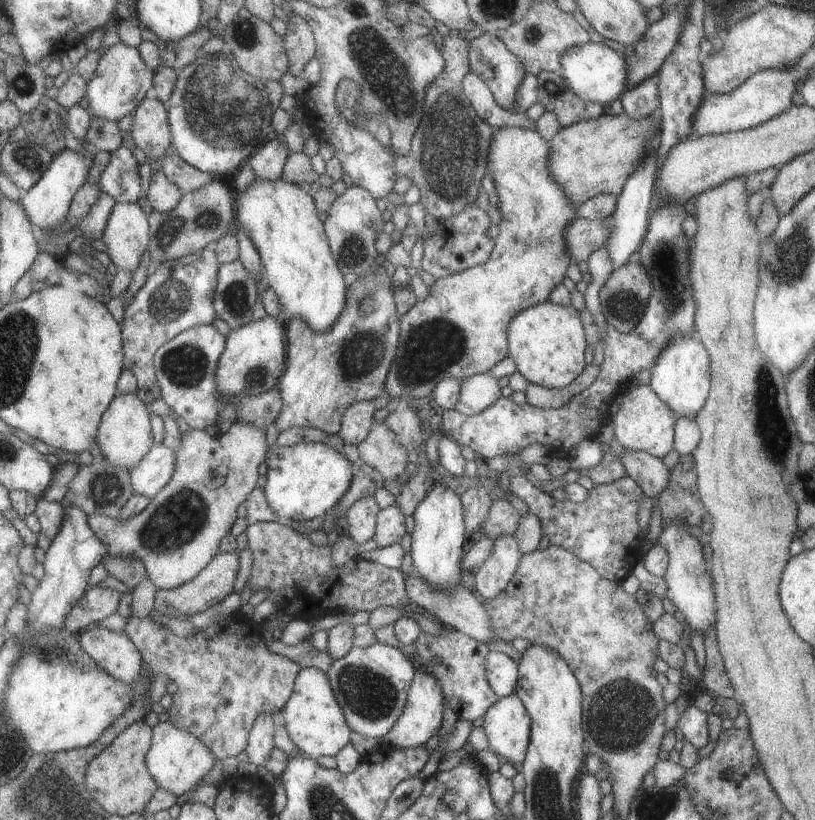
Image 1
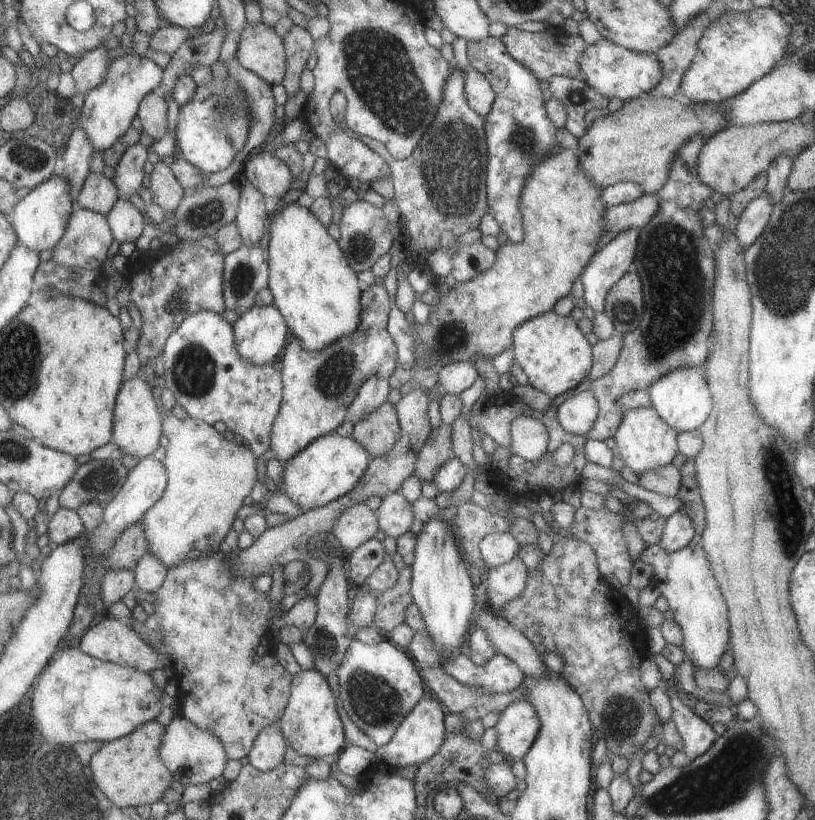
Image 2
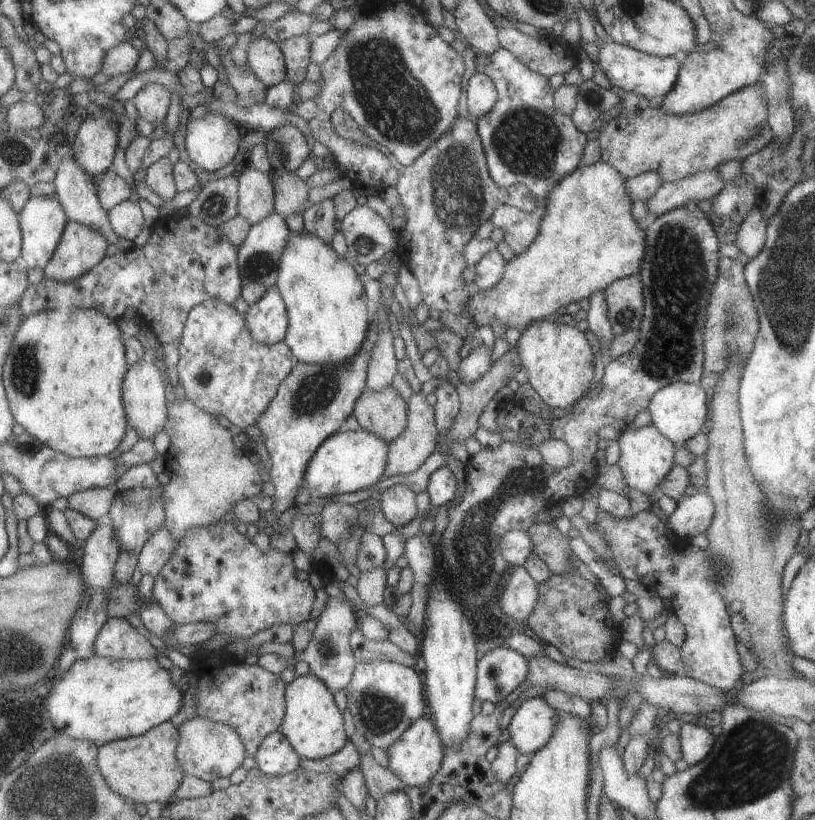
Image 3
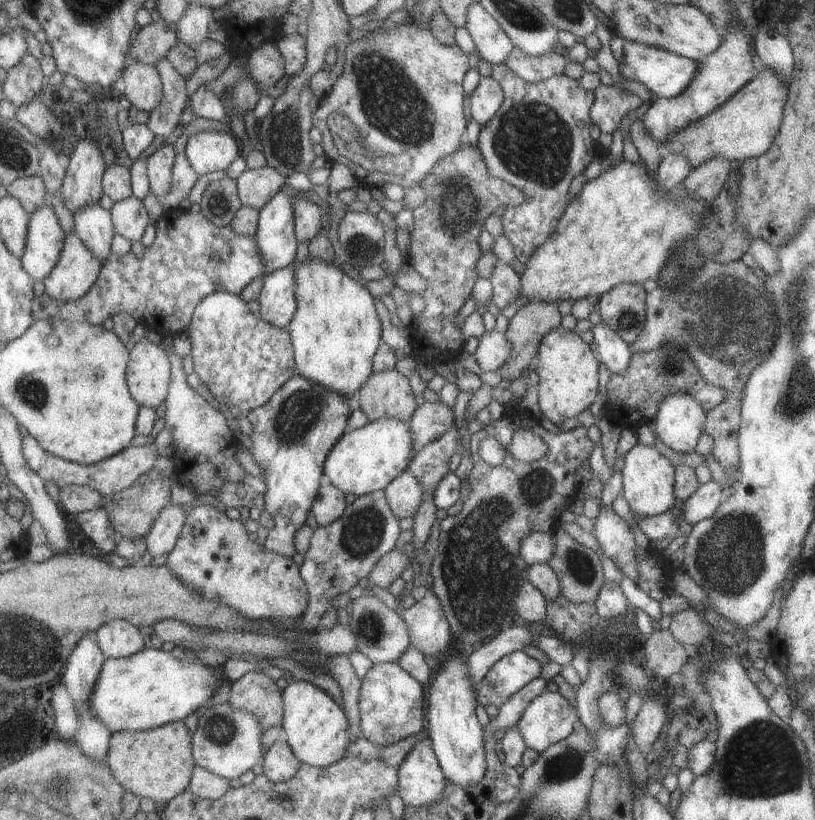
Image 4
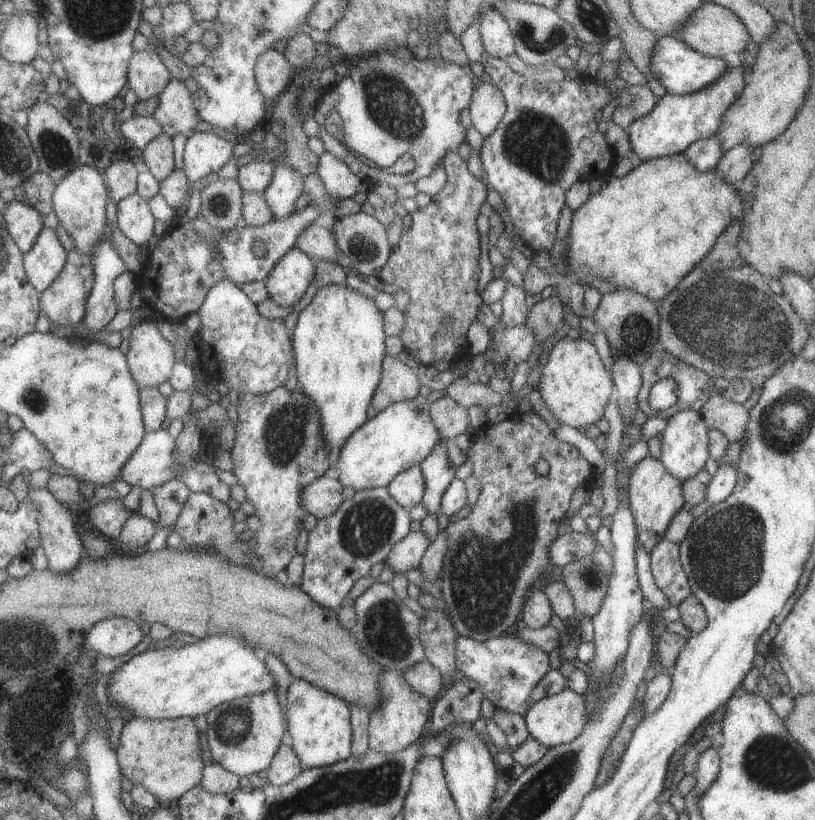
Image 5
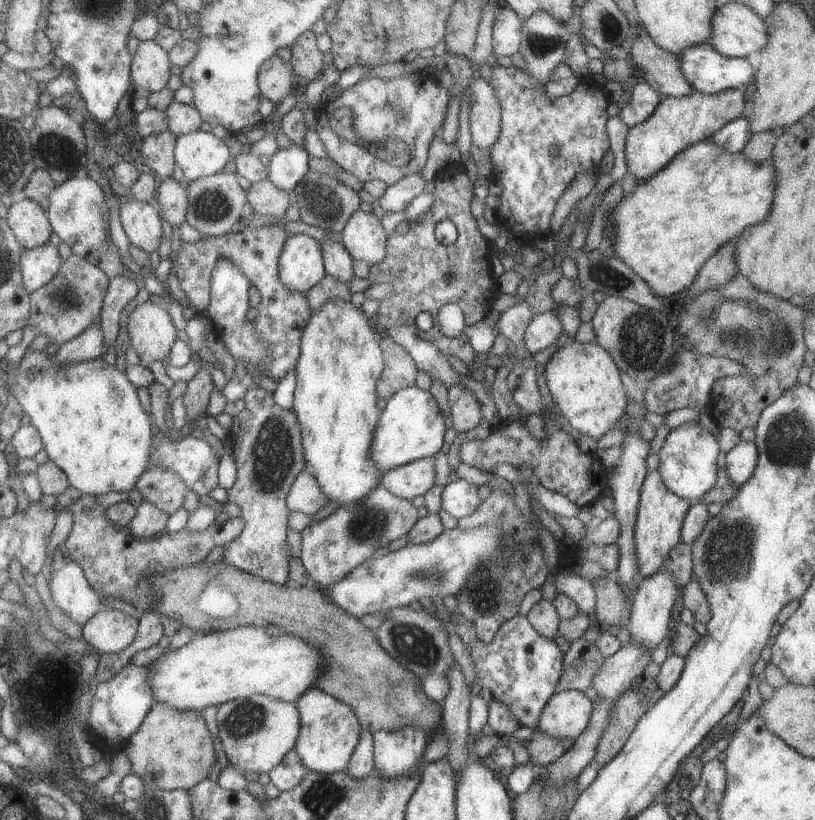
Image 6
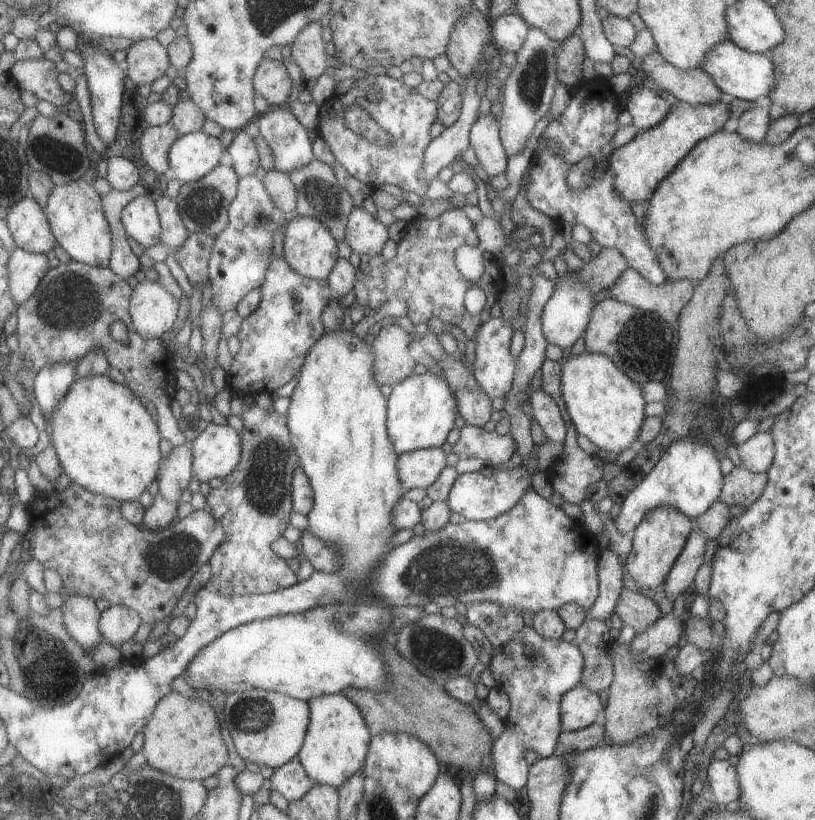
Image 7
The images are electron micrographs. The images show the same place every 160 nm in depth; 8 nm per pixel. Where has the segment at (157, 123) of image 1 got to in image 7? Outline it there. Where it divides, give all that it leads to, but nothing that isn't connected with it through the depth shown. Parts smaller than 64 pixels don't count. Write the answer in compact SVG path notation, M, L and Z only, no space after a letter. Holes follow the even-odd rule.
M158 38L135 41L127 50L124 65L127 76L136 86L153 84L163 78L171 66L168 47L163 46Z

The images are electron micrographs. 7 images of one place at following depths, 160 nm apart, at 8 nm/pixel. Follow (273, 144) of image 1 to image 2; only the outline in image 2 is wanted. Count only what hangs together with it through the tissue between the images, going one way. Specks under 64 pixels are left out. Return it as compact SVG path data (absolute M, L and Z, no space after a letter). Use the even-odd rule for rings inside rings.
M257 149L245 158L243 174L265 198L281 198L291 189L293 178L287 165L280 161L272 151Z

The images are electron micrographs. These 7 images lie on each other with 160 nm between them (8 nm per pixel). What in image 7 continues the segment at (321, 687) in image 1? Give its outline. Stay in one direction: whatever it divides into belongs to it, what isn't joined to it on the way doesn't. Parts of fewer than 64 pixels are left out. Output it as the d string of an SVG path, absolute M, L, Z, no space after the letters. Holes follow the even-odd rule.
M341 693L310 698L306 703L309 705L306 738L297 757L313 782L338 789L364 765L370 741L369 731L359 709Z

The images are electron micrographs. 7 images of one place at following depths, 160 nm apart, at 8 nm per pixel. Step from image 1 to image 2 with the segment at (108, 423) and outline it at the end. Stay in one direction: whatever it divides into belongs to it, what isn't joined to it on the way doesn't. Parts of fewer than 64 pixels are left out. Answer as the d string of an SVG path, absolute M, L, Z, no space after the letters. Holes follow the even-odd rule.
M141 377L125 381L115 407L113 442L117 443L125 454L142 459L153 454L161 446L163 434L164 415L157 408L153 388Z

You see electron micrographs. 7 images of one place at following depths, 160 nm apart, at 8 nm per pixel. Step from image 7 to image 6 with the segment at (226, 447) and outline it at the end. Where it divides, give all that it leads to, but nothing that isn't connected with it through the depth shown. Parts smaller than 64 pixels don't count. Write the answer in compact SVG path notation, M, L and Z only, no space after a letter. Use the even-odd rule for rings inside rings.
M158 432L154 436L153 453L150 456L148 470L153 467L164 467L174 470L187 483L189 490L197 494L209 494L219 487L219 458L215 456L211 444L207 444L205 437L197 439L192 436L172 440L169 435Z

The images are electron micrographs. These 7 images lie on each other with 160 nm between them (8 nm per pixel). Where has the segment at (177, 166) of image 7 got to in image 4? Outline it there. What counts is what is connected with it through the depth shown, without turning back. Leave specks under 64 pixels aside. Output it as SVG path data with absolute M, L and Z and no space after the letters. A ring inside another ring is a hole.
M200 131L189 137L185 153L194 169L205 175L216 170L225 170L239 158L239 142L233 134L224 131Z

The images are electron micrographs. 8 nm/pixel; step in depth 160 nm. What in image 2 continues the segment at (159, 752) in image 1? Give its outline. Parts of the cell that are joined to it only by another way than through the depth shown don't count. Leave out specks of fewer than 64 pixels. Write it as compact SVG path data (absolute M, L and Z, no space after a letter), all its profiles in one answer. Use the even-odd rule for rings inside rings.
M178 712L166 726L160 754L163 762L174 774L174 780L185 786L204 785L215 780L215 778L219 778L219 776L223 776L227 760L230 759L223 740L219 739L217 735L211 735L209 731L199 728L194 722Z

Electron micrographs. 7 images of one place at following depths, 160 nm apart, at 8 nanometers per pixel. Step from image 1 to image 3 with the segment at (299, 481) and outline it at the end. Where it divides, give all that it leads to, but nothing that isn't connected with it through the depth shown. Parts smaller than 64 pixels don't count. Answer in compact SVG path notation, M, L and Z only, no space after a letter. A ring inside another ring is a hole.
M338 430L325 438L316 448L306 464L305 488L316 493L317 497L333 496L333 494L349 494L371 486L381 478L386 463L386 446L377 435L366 430Z

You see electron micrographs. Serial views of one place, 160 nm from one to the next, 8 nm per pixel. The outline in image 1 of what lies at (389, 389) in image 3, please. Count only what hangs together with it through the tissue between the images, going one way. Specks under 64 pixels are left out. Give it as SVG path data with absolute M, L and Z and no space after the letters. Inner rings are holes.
M373 423L367 438L356 446L360 462L374 468L385 480L393 480L405 471L408 450L385 423Z

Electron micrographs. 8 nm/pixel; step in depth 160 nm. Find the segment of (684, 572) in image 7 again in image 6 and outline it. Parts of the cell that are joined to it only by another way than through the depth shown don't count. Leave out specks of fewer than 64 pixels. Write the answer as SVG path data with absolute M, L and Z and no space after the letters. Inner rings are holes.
M655 572L649 577L641 578L633 594L630 615L625 626L630 640L652 653L657 644L668 634L667 622L669 622L671 606L675 604L676 597L677 589L668 573Z

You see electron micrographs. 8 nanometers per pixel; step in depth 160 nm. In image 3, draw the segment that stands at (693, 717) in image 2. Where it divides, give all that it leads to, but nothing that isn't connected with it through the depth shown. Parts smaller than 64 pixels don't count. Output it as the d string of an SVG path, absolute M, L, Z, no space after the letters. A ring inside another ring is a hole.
M681 722L677 732L682 759L692 765L699 762L710 750L714 736L709 729Z

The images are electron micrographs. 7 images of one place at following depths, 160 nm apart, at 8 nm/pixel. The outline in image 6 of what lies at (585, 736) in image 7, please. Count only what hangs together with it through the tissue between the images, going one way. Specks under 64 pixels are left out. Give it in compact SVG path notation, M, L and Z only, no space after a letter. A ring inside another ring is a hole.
M533 731L527 740L528 760L534 767L545 766L559 758L571 745L569 739L556 739L541 731Z

